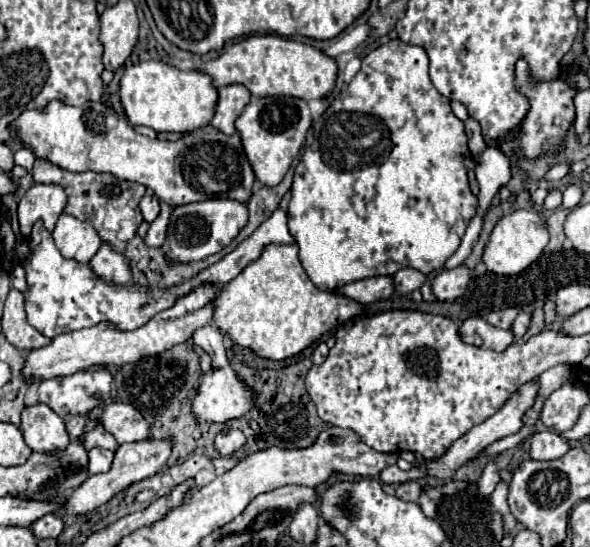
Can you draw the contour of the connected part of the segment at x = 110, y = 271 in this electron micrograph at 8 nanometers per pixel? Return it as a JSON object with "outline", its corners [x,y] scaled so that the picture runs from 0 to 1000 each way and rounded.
{"outline":[[[173,446],[173,453],[153,475],[153,486],[169,508],[193,516],[193,519],[217,519],[224,512],[224,494],[220,494],[217,472],[203,461],[197,461],[183,446]]]}

